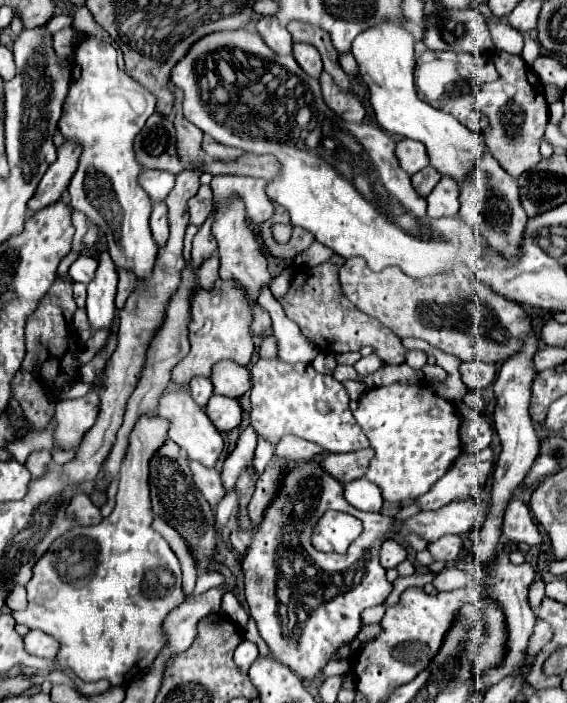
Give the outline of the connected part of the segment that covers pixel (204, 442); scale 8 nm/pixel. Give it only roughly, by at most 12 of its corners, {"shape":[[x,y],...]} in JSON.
{"shape":[[183,386],[159,398],[169,438],[209,468],[223,438]]}

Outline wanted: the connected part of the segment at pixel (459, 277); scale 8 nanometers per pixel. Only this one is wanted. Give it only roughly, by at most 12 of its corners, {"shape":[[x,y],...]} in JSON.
{"shape":[[363,258],[345,296],[399,338],[503,362],[523,310],[467,266],[409,278]]}

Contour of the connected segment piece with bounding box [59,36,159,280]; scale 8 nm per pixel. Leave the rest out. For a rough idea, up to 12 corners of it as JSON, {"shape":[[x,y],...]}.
{"shape":[[111,44],[75,46],[71,206],[117,268],[153,274],[151,200],[131,152],[155,96]]}

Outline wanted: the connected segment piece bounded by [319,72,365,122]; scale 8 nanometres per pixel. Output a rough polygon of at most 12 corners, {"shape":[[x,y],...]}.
{"shape":[[327,72],[319,82],[323,100],[339,118],[363,122],[355,94],[339,90]]}

